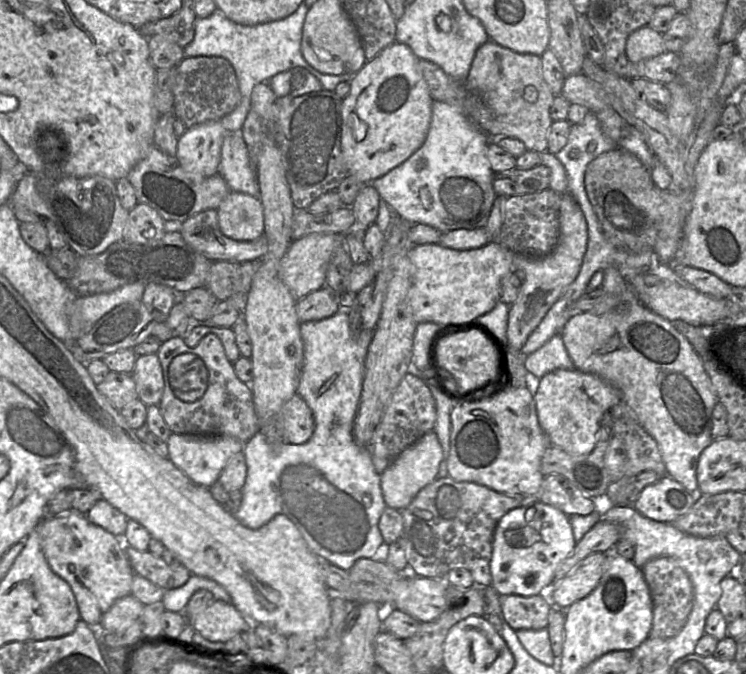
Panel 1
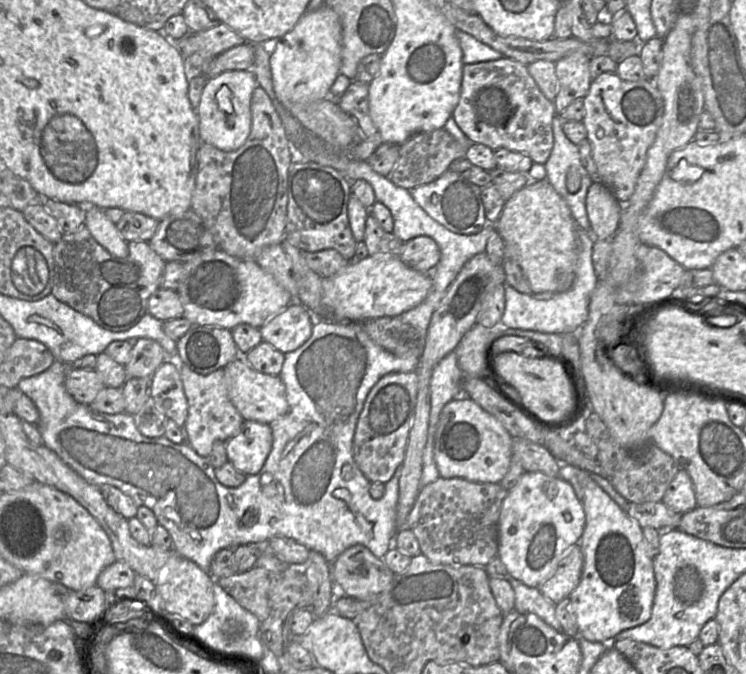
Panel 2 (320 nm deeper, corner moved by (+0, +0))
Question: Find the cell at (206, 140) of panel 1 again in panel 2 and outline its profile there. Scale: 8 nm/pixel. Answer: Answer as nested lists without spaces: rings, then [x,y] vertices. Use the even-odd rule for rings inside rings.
[[[228,70],[207,80],[197,109],[202,143],[225,152],[235,151],[245,143],[251,131],[251,98],[257,86],[252,70]]]

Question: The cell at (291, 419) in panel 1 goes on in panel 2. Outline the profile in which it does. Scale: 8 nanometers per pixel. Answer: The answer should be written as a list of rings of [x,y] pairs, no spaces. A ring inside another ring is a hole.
[[[237,357],[223,369],[229,398],[245,420],[270,424],[288,412],[286,388],[279,375],[258,372],[243,357]]]

